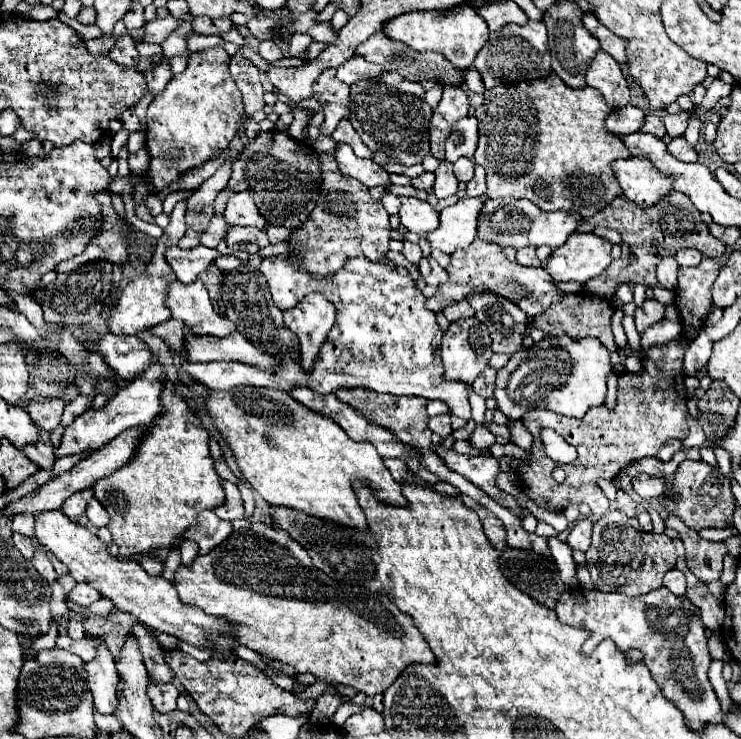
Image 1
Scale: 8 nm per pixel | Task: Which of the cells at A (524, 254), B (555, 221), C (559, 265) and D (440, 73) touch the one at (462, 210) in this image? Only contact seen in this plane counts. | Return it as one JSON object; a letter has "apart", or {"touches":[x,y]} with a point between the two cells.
{"A":"apart","B":{"touches":[478,216]},"C":"apart","D":"apart"}

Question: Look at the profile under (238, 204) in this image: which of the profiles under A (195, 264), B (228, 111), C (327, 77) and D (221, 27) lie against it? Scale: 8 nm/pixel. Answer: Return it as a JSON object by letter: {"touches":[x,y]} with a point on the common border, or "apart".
{"A":"apart","B":"apart","C":"apart","D":"apart"}

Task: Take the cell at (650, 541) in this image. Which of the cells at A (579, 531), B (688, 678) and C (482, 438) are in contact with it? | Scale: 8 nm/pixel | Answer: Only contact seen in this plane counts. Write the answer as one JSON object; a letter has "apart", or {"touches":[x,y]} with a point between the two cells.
{"A":{"touches":[591,535]},"B":{"touches":[626,594]},"C":"apart"}

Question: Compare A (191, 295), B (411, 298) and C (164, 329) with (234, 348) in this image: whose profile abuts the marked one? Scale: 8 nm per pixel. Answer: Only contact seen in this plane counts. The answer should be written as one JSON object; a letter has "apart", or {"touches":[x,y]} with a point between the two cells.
{"A":{"touches":[210,335]},"B":{"touches":[236,361]},"C":{"touches":[184,343]}}

